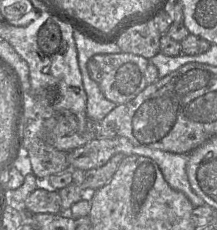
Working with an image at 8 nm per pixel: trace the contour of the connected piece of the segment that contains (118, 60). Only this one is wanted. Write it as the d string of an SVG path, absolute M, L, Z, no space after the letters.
M131 53L98 54L88 61L91 78L106 99L124 104L147 86L146 69L150 61Z

